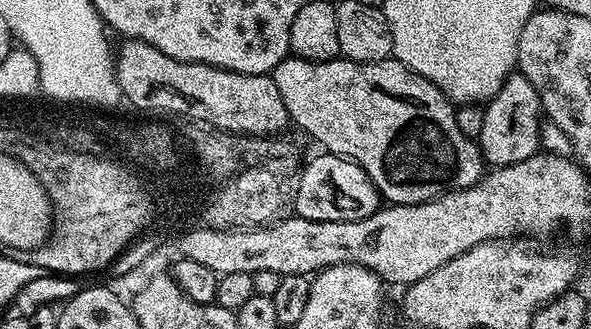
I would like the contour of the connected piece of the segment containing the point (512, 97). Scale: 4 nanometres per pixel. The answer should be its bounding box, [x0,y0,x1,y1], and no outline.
[477,73,541,168]

